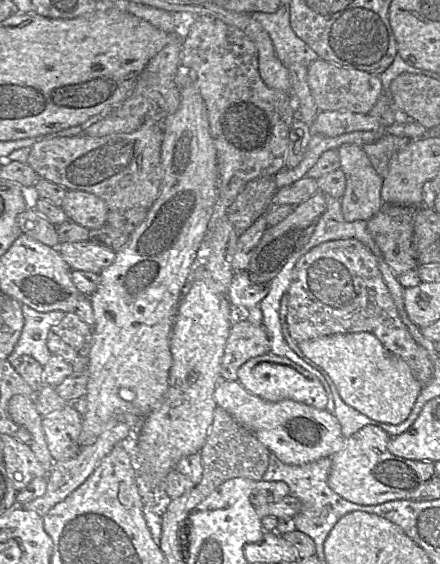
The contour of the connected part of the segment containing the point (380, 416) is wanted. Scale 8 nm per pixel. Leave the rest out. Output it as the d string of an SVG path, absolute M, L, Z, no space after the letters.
M368 332L342 333L298 343L302 353L321 367L333 382L341 399L368 418L398 425L410 415L422 390L408 364L390 353Z

